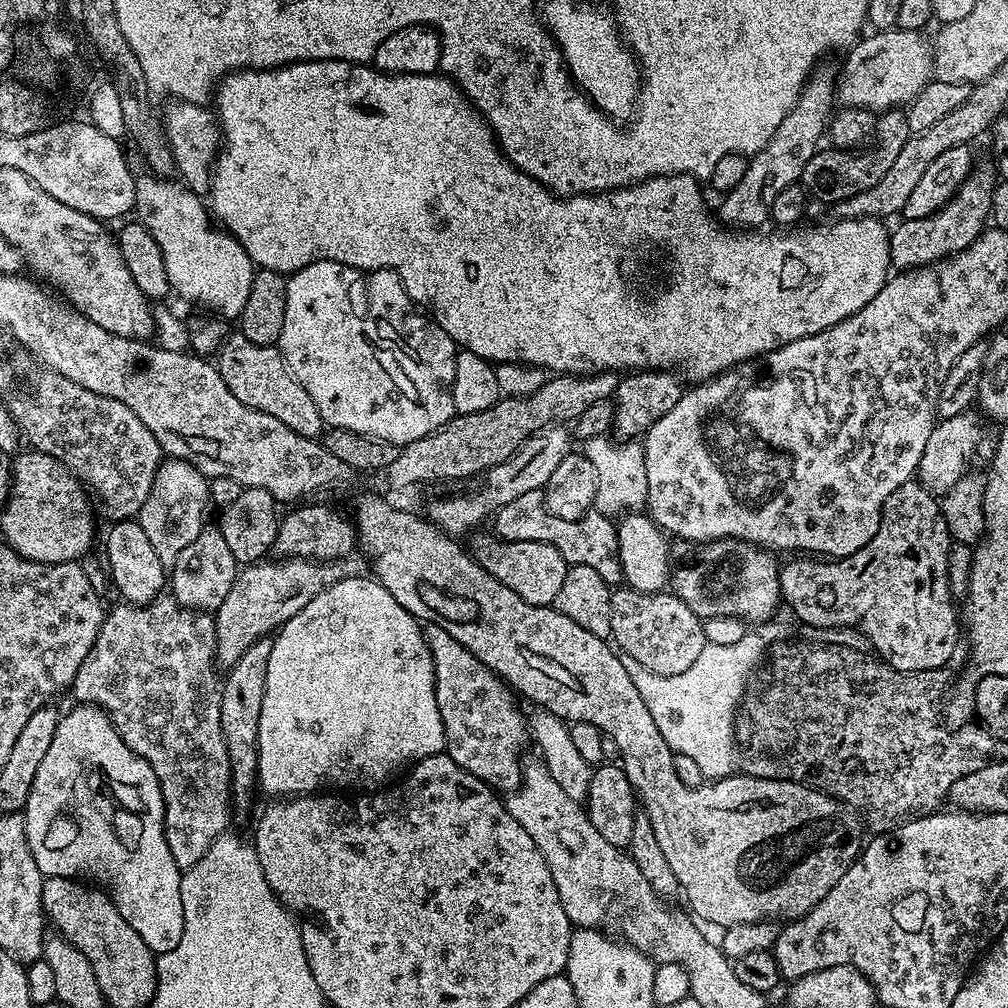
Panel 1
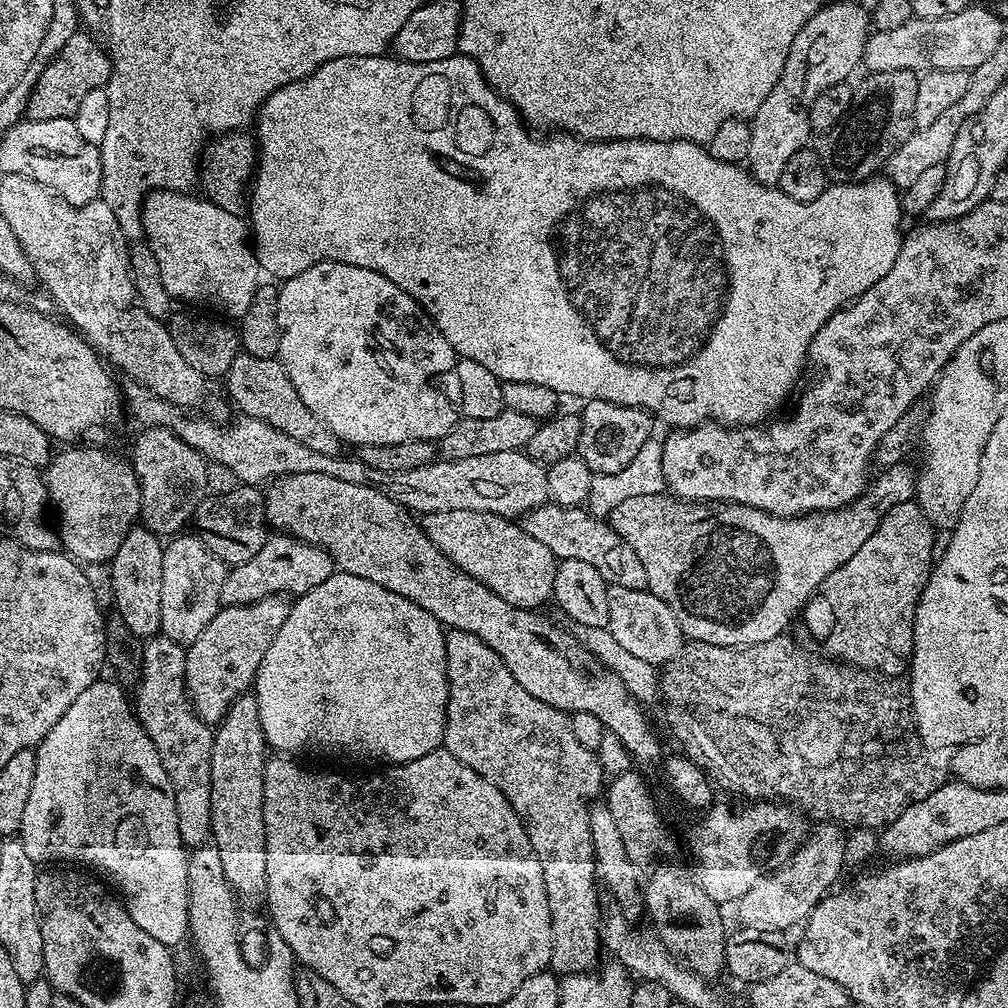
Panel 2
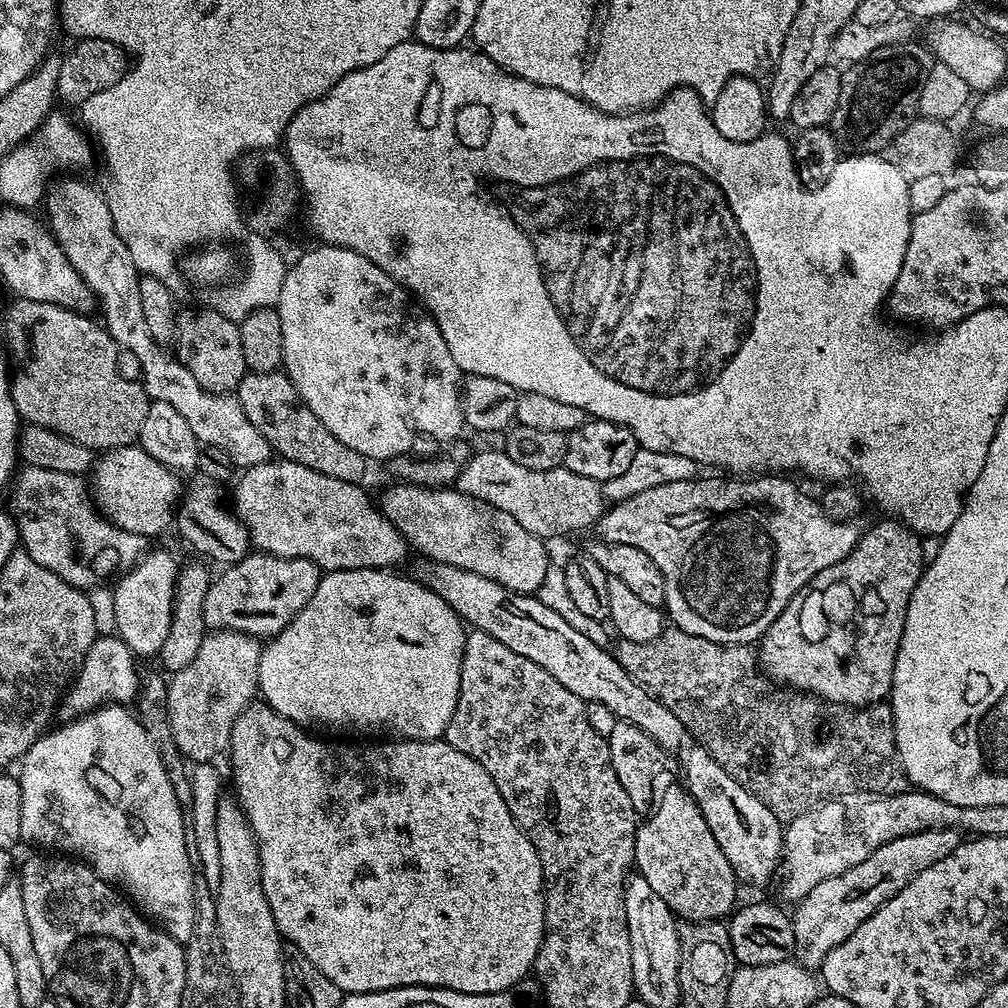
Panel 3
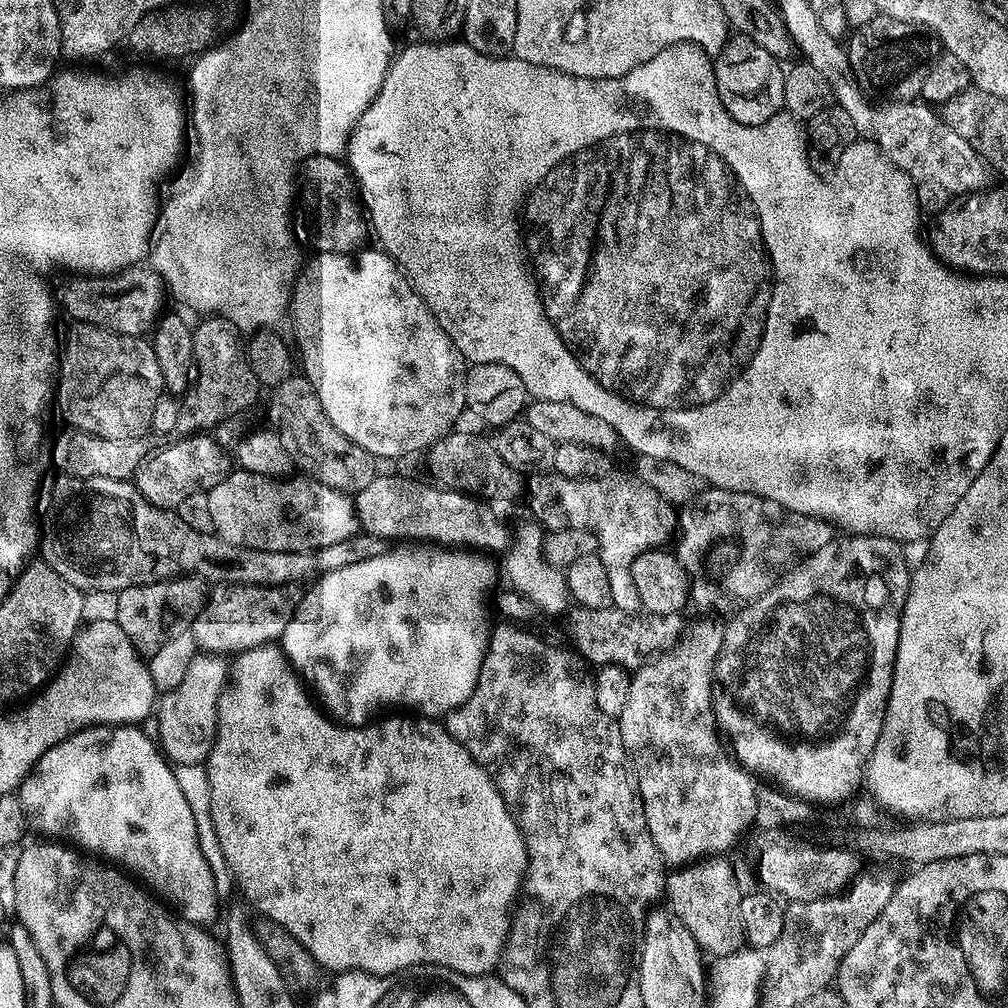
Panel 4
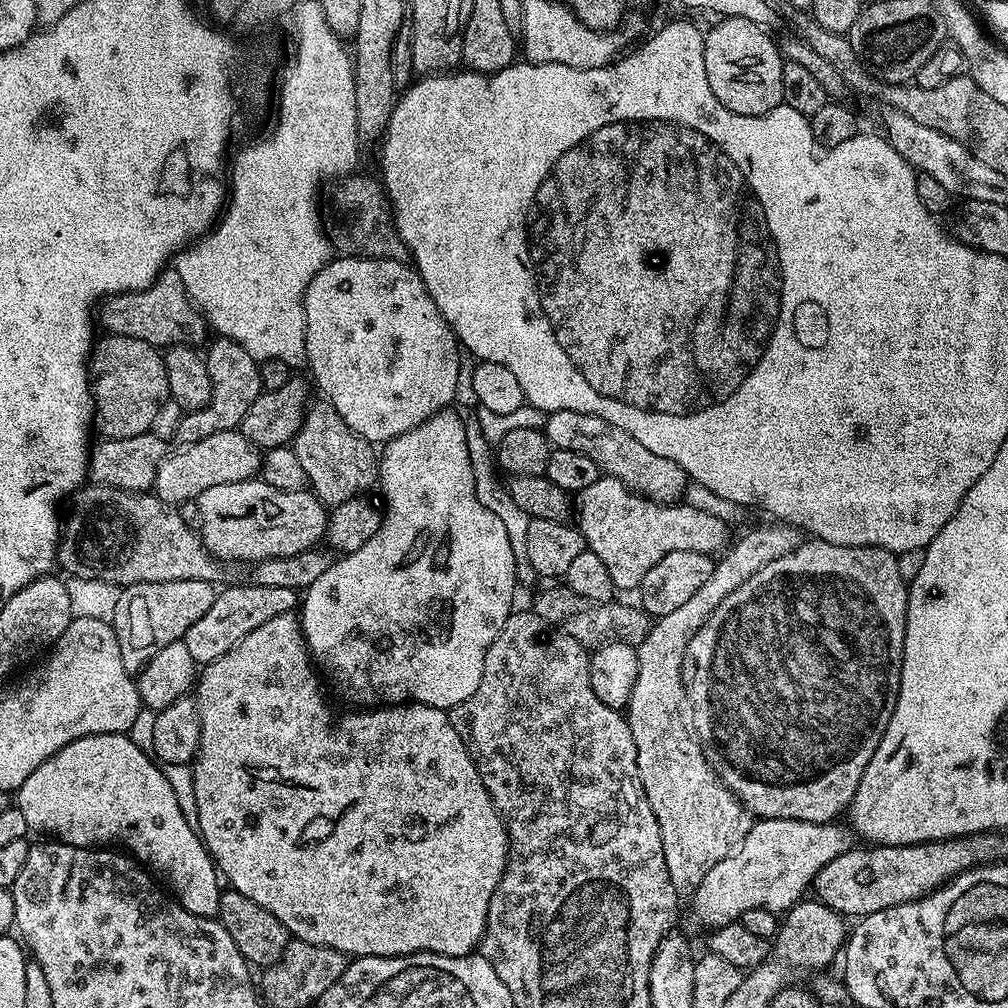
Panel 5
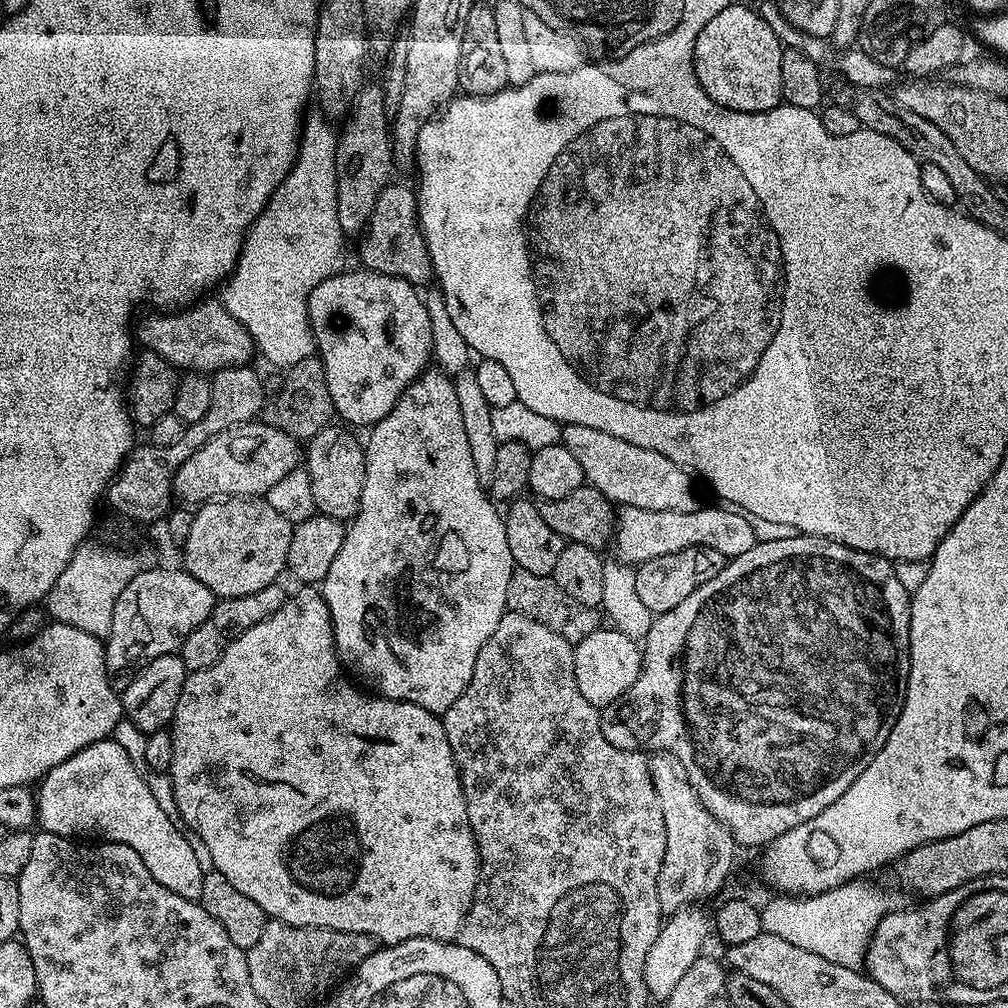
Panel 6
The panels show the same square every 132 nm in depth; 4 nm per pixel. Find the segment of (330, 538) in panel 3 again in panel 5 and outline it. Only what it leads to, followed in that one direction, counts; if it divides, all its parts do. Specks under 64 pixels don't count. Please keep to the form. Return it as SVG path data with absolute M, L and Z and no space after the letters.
M259 478L226 482L226 486L210 486L210 490L202 490L198 503L200 538L211 556L225 562L255 562L293 556L307 548L317 547L321 543L319 540L325 539L328 530L329 509L310 490L278 490L278 486L270 486Z

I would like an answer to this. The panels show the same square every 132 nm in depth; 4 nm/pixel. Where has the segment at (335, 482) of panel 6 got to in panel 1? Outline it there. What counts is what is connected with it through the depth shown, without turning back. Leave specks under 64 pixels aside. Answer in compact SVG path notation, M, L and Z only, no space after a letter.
M241 334L229 335L218 353L218 367L222 382L242 402L242 406L262 410L262 414L270 414L270 418L278 418L282 426L290 426L294 434L302 434L302 438L311 440L323 437L326 425L322 414L318 414L318 406L302 390L302 386L292 377L286 366L284 356L279 347L258 345L247 341Z

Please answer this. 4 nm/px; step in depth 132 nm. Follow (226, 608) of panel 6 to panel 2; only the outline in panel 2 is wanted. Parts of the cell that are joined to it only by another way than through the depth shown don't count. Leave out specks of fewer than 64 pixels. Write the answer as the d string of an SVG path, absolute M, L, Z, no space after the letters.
M272 534L262 546L262 550L258 550L258 554L250 558L250 562L229 567L226 582L222 582L220 602L223 607L233 608L253 604L271 596L304 596L310 590L314 590L314 586L322 586L322 582L326 582L326 578L330 578L333 571L334 565L326 550L305 540L299 540L296 536Z

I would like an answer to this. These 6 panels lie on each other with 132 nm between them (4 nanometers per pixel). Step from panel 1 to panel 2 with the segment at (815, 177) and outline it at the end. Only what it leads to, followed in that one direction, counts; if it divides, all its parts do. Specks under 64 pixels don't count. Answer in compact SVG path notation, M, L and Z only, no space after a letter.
M882 70L868 72L865 80L855 85L852 93L852 108L839 120L829 132L819 133L815 141L816 153L822 158L828 169L828 179L832 184L859 184L862 180L871 180L887 164L890 154L910 138L917 127L914 122L914 101L918 95L920 76L910 70Z

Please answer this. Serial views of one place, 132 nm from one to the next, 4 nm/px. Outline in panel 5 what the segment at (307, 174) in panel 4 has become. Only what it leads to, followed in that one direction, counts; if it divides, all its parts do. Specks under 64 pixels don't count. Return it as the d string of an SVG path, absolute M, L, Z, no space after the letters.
M349 175L343 181L343 184L345 183L344 189L332 196L333 202L336 203L335 247L345 256L363 256L373 260L407 261L410 253L406 242L402 242L392 219L390 201L383 183L379 179L371 180L368 176L360 175Z

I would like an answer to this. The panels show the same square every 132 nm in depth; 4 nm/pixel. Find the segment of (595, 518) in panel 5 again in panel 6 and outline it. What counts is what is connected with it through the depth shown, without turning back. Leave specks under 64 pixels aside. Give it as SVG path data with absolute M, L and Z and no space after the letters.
M698 506L689 512L674 510L638 510L621 507L614 516L615 559L621 564L639 566L650 558L674 554L683 548L709 548L718 550L725 558L746 554L758 542L744 512L732 506L704 508Z

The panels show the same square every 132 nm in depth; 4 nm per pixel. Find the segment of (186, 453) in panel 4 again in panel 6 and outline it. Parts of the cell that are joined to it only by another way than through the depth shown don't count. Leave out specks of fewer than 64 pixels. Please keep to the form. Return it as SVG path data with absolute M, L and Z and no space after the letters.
M263 422L239 424L207 440L180 469L172 475L172 490L185 505L199 506L230 496L263 497L290 470L301 463L302 448L293 436Z

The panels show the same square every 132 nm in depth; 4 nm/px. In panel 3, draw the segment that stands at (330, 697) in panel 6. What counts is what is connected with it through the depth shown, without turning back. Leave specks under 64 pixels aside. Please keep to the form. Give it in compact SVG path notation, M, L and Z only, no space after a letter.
M253 702L247 708L243 708L234 722L234 728L230 734L230 757L232 756L232 784L236 801L246 814L246 818L252 827L252 833L258 846L260 855L260 869L262 870L262 890L266 890L266 902L270 902L270 914L274 914L274 922L278 926L281 937L289 945L295 946L334 982L334 986L340 988L341 993L377 992L378 990L394 990L406 986L430 986L431 988L449 988L458 990L462 994L494 994L506 992L517 987L516 984L524 975L533 971L536 955L544 941L544 875L538 854L530 842L530 838L514 822L502 794L498 794L498 786L494 786L494 778L486 774L486 770L477 760L462 754L462 750L454 750L443 738L438 740L405 740L403 738L385 739L385 744L368 744L365 748L359 748L356 744L331 744L328 740L319 740L311 736L311 731L305 730L301 725L282 718L272 707L263 702Z

